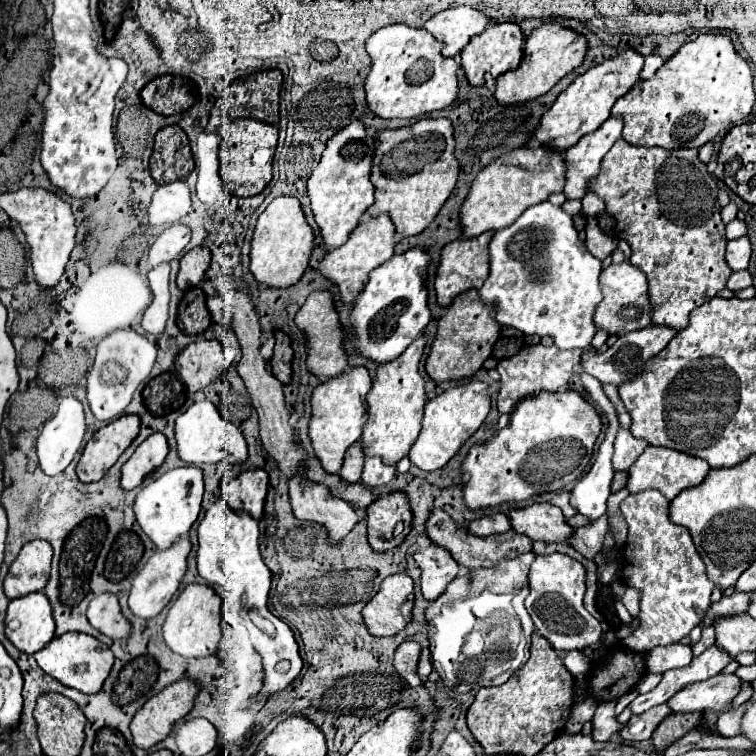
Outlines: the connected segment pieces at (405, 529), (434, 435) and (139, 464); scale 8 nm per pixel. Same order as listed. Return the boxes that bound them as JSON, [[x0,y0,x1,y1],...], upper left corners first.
[[367,492,413,552],[409,380,491,472],[121,432,169,490]]

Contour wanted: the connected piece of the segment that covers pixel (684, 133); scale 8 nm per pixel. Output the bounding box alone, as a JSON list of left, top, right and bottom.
[611,34,755,150]

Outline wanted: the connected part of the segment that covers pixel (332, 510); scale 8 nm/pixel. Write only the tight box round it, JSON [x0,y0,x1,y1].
[289,464,359,542]

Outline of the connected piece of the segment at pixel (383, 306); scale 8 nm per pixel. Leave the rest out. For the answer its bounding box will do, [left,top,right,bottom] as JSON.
[351,246,431,362]

